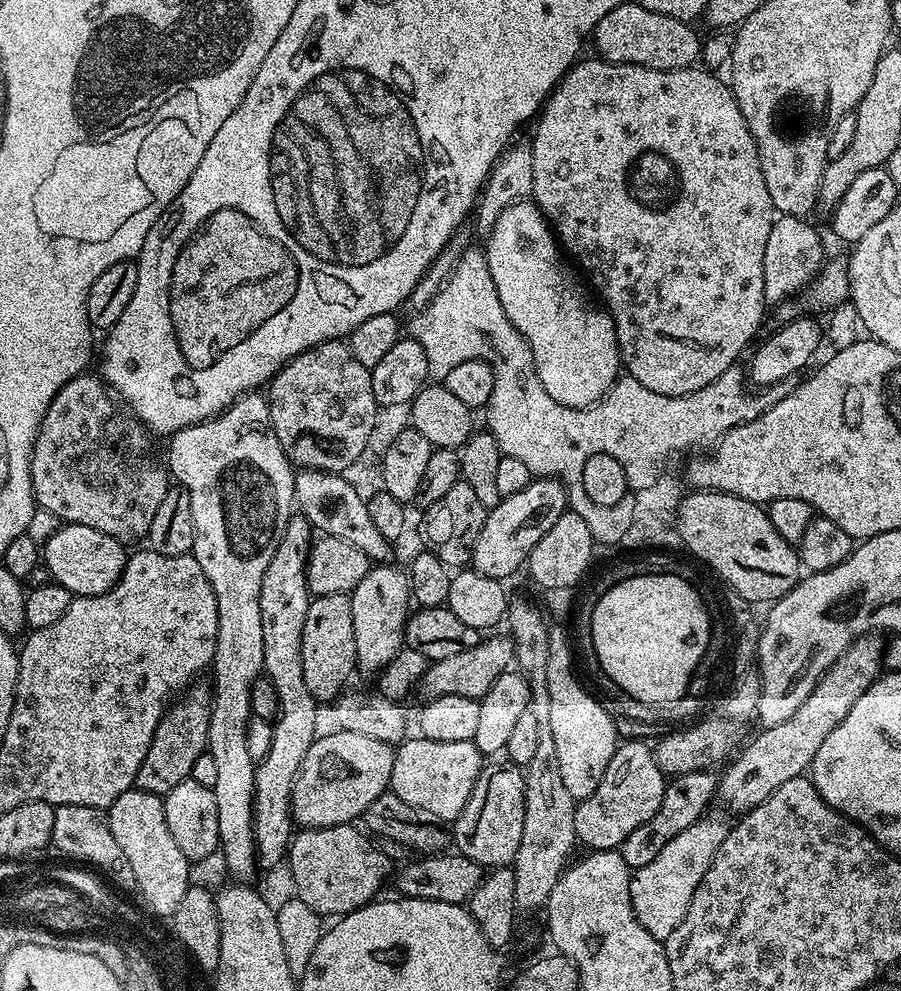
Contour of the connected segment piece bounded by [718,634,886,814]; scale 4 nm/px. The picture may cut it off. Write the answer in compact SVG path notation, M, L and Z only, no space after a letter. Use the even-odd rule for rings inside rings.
M879 635L859 636L836 659L834 666L830 666L830 670L826 670L824 677L814 686L810 698L806 698L806 702L802 702L802 706L798 708L793 717L786 718L786 722L778 722L778 726L770 726L757 731L757 736L745 746L740 754L738 752L732 759L729 759L726 767L719 773L719 802L721 800L730 811L736 812L735 814L743 814L752 808L757 808L762 802L766 802L766 798L770 798L770 794L774 794L774 790L778 790L778 786L790 782L790 778L805 775L812 767L814 754L818 754L818 749L822 747L822 742L826 742L826 737L833 732L834 726L838 726L838 722L842 722L842 718L846 718L846 714L850 714L850 706L854 706L854 702L858 702L858 698L862 698L862 694L866 694L866 690L871 684L880 679L884 668L885 647L885 641Z

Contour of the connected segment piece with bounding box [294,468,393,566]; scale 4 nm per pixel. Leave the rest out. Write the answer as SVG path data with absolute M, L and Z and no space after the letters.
M305 468L296 472L294 478L294 504L299 513L312 523L317 533L342 538L342 542L350 542L357 550L362 550L369 561L384 566L392 556L393 545L378 531L378 526L370 519L368 501L354 485L348 481L347 475L339 472L319 472L313 468Z

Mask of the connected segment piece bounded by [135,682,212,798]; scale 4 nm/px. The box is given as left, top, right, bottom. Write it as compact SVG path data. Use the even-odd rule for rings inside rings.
M193 682L179 693L164 710L164 716L154 730L154 738L150 742L150 750L146 750L146 758L138 766L135 787L144 792L153 792L158 797L165 796L178 782L189 779L194 770L194 761L206 751L208 731L210 730L210 714L212 713L211 683Z

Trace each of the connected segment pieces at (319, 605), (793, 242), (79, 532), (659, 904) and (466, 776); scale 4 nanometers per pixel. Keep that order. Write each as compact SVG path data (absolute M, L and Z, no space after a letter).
M343 592L312 596L306 610L306 626L302 626L302 678L306 678L306 690L317 702L334 702L349 687L348 679L356 671L351 595Z
M777 215L770 226L766 255L762 258L764 303L768 306L785 303L804 291L826 263L824 244L816 228L802 216Z
M65 523L57 527L52 533L49 540L44 541L42 545L42 563L48 567L53 581L66 588L72 593L73 597L77 596L97 596L106 594L118 582L118 578L124 573L124 564L127 562L129 553L125 545L119 544L110 534L102 534L102 530L90 530L90 526L81 524Z
M705 814L662 846L652 862L632 872L630 902L638 922L642 922L642 926L646 926L654 938L665 941L670 934L674 934L674 930L678 930L678 922L686 918L690 898L694 898L694 890L698 890L698 882L702 882L702 874L706 874L729 827L729 821L724 821L722 817Z
M423 738L412 739L405 739L404 743L396 748L394 774L390 785L391 795L399 798L401 805L409 804L410 807L425 812L420 813L425 817L435 818L440 822L456 820L458 814L462 814L462 806L470 802L474 782L478 782L482 754L470 740L434 742Z

